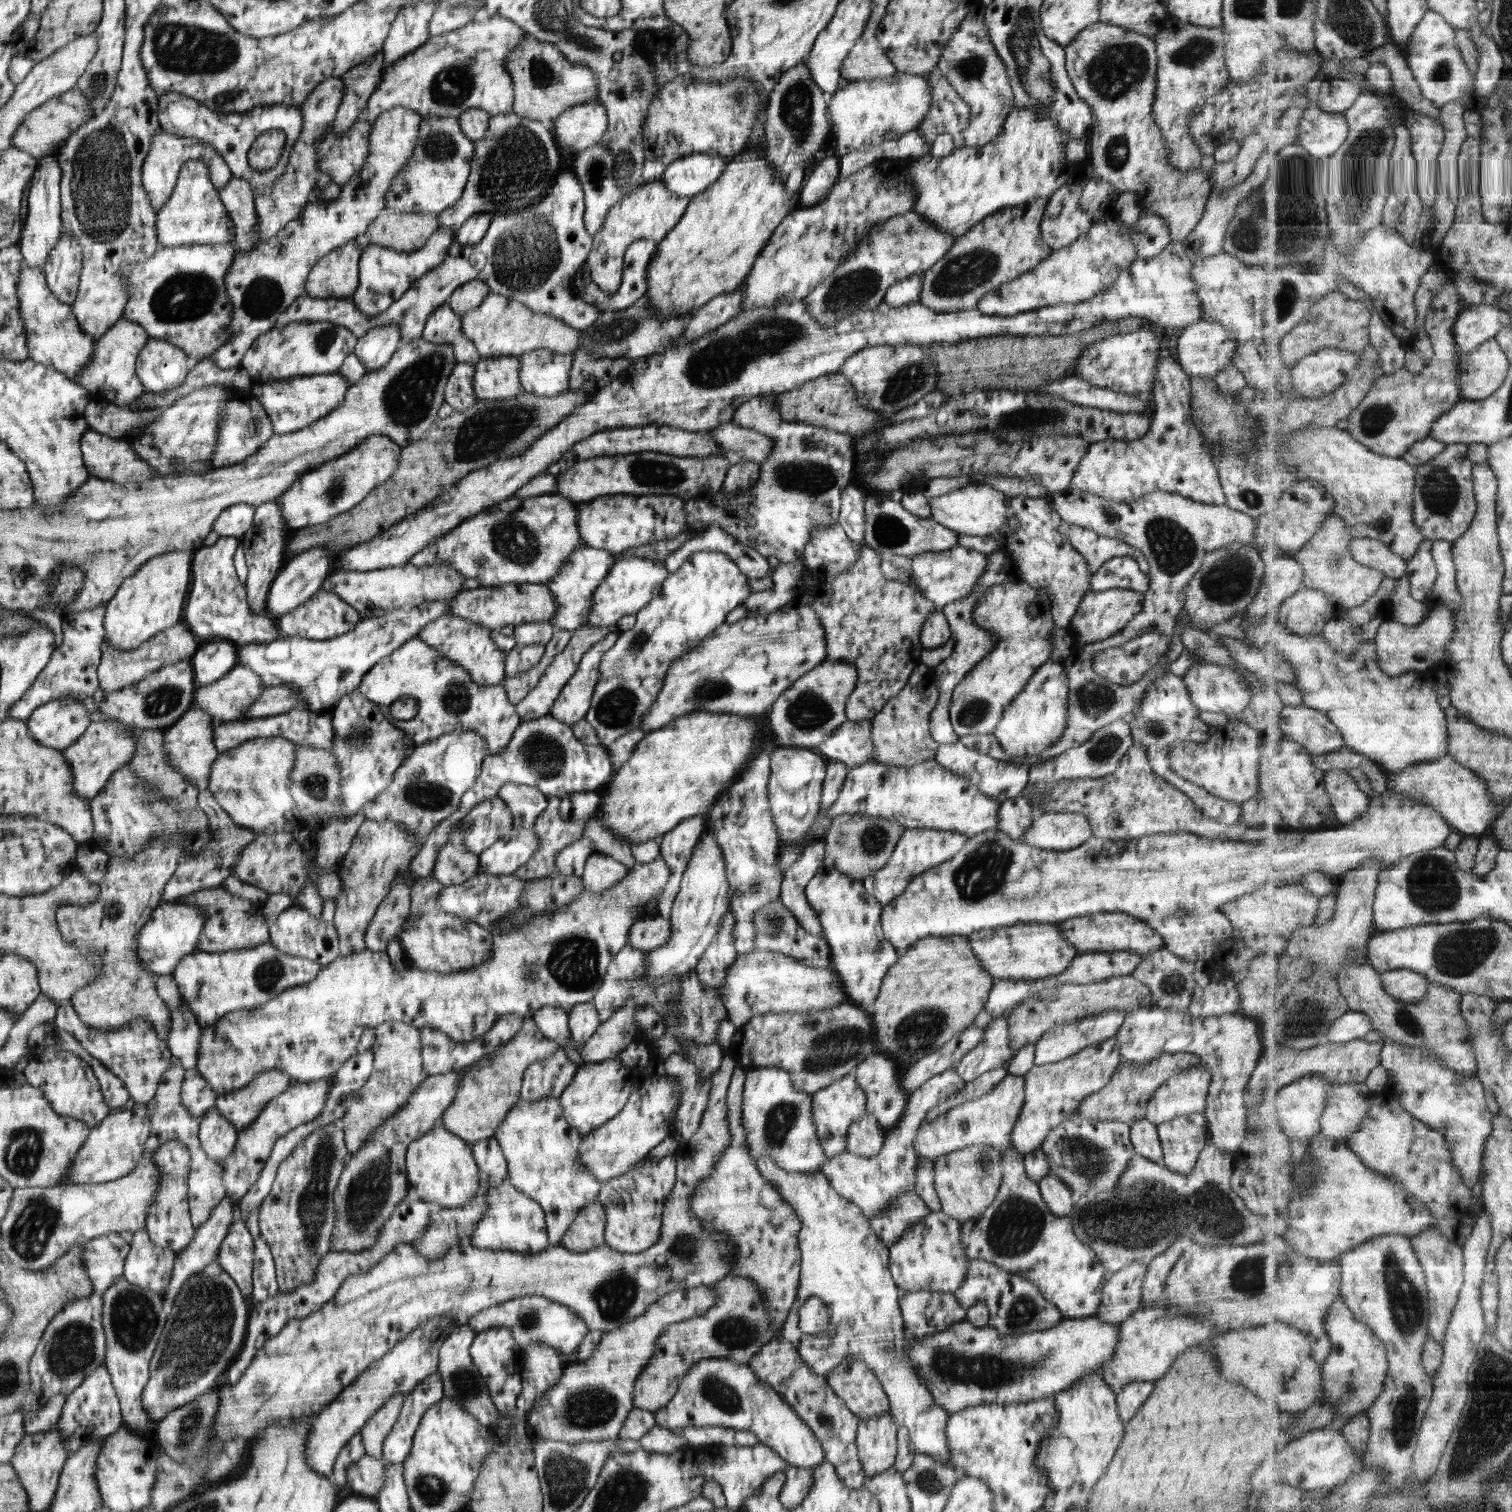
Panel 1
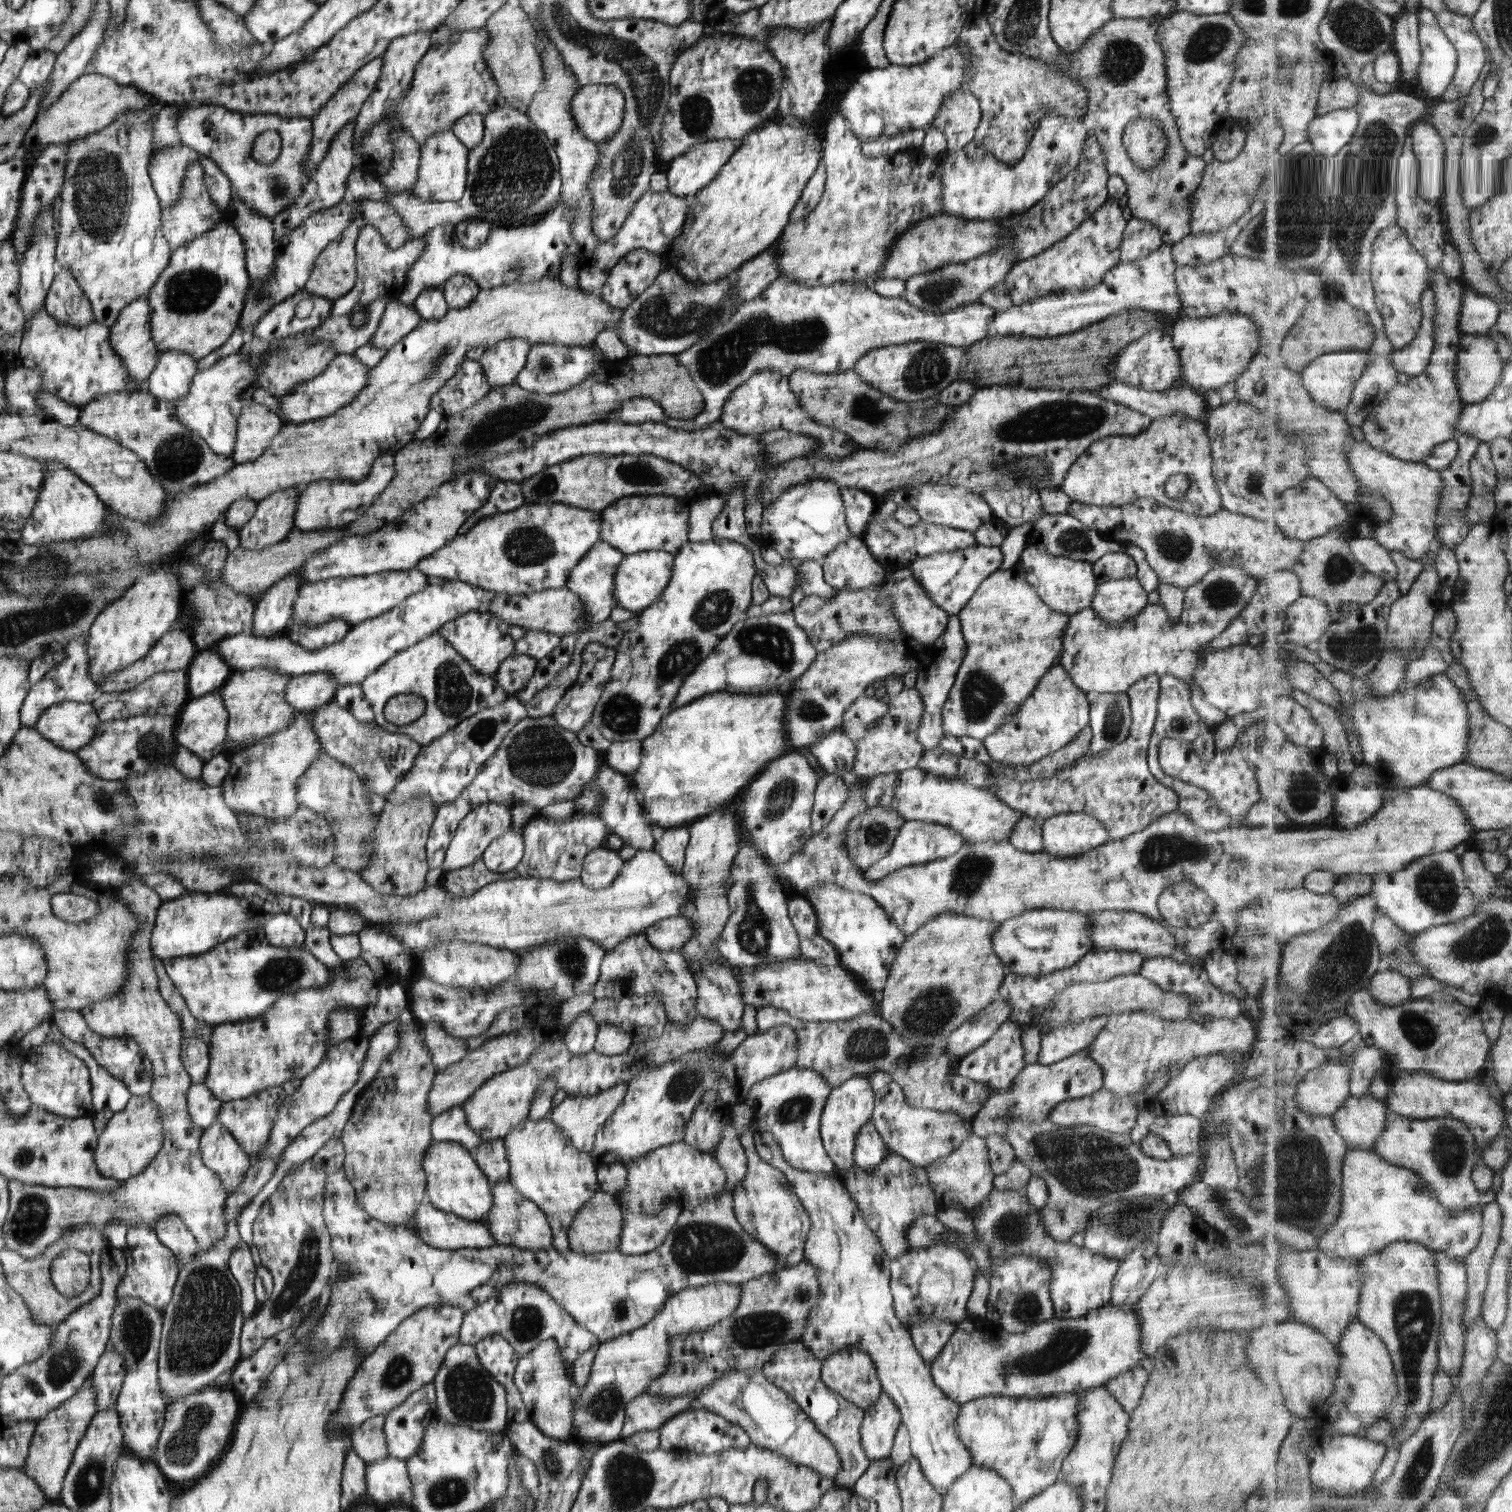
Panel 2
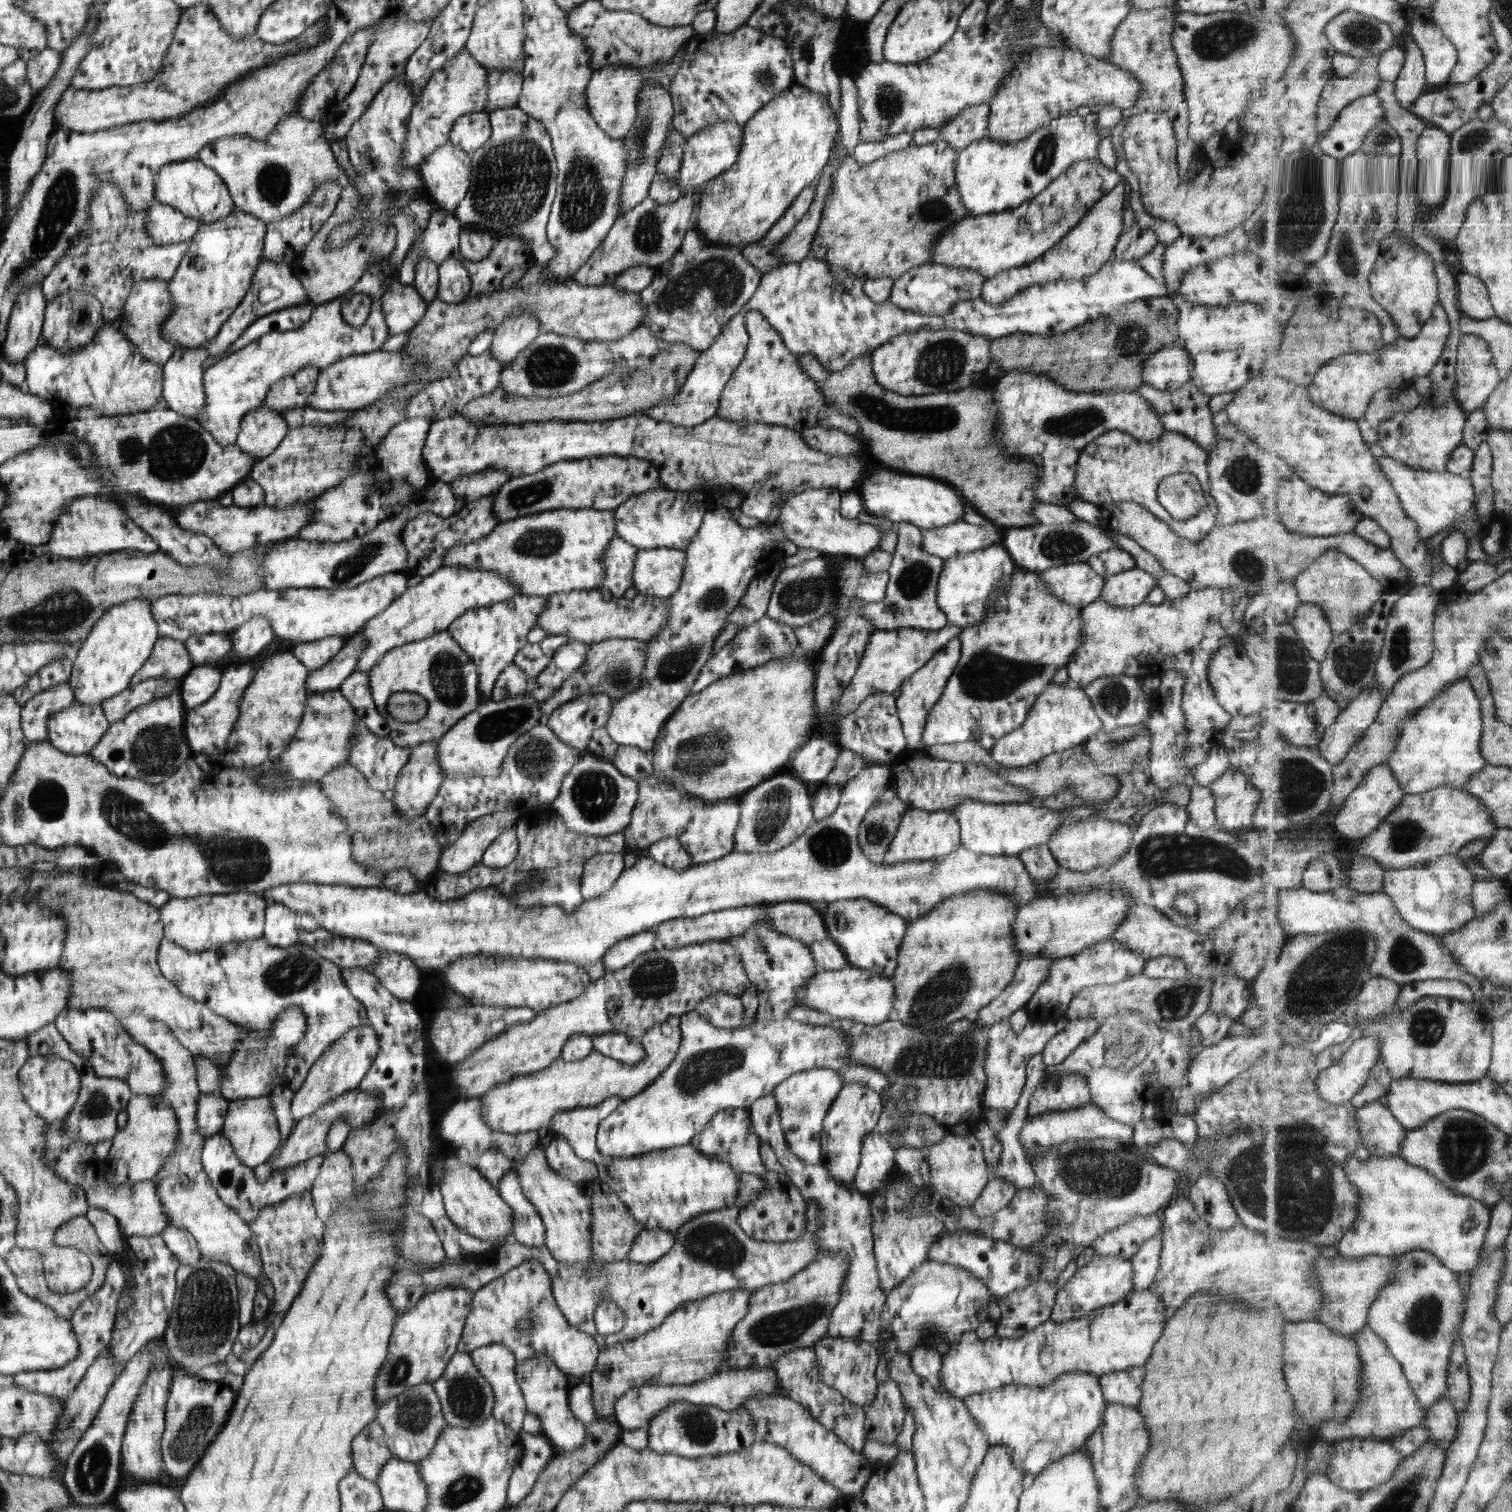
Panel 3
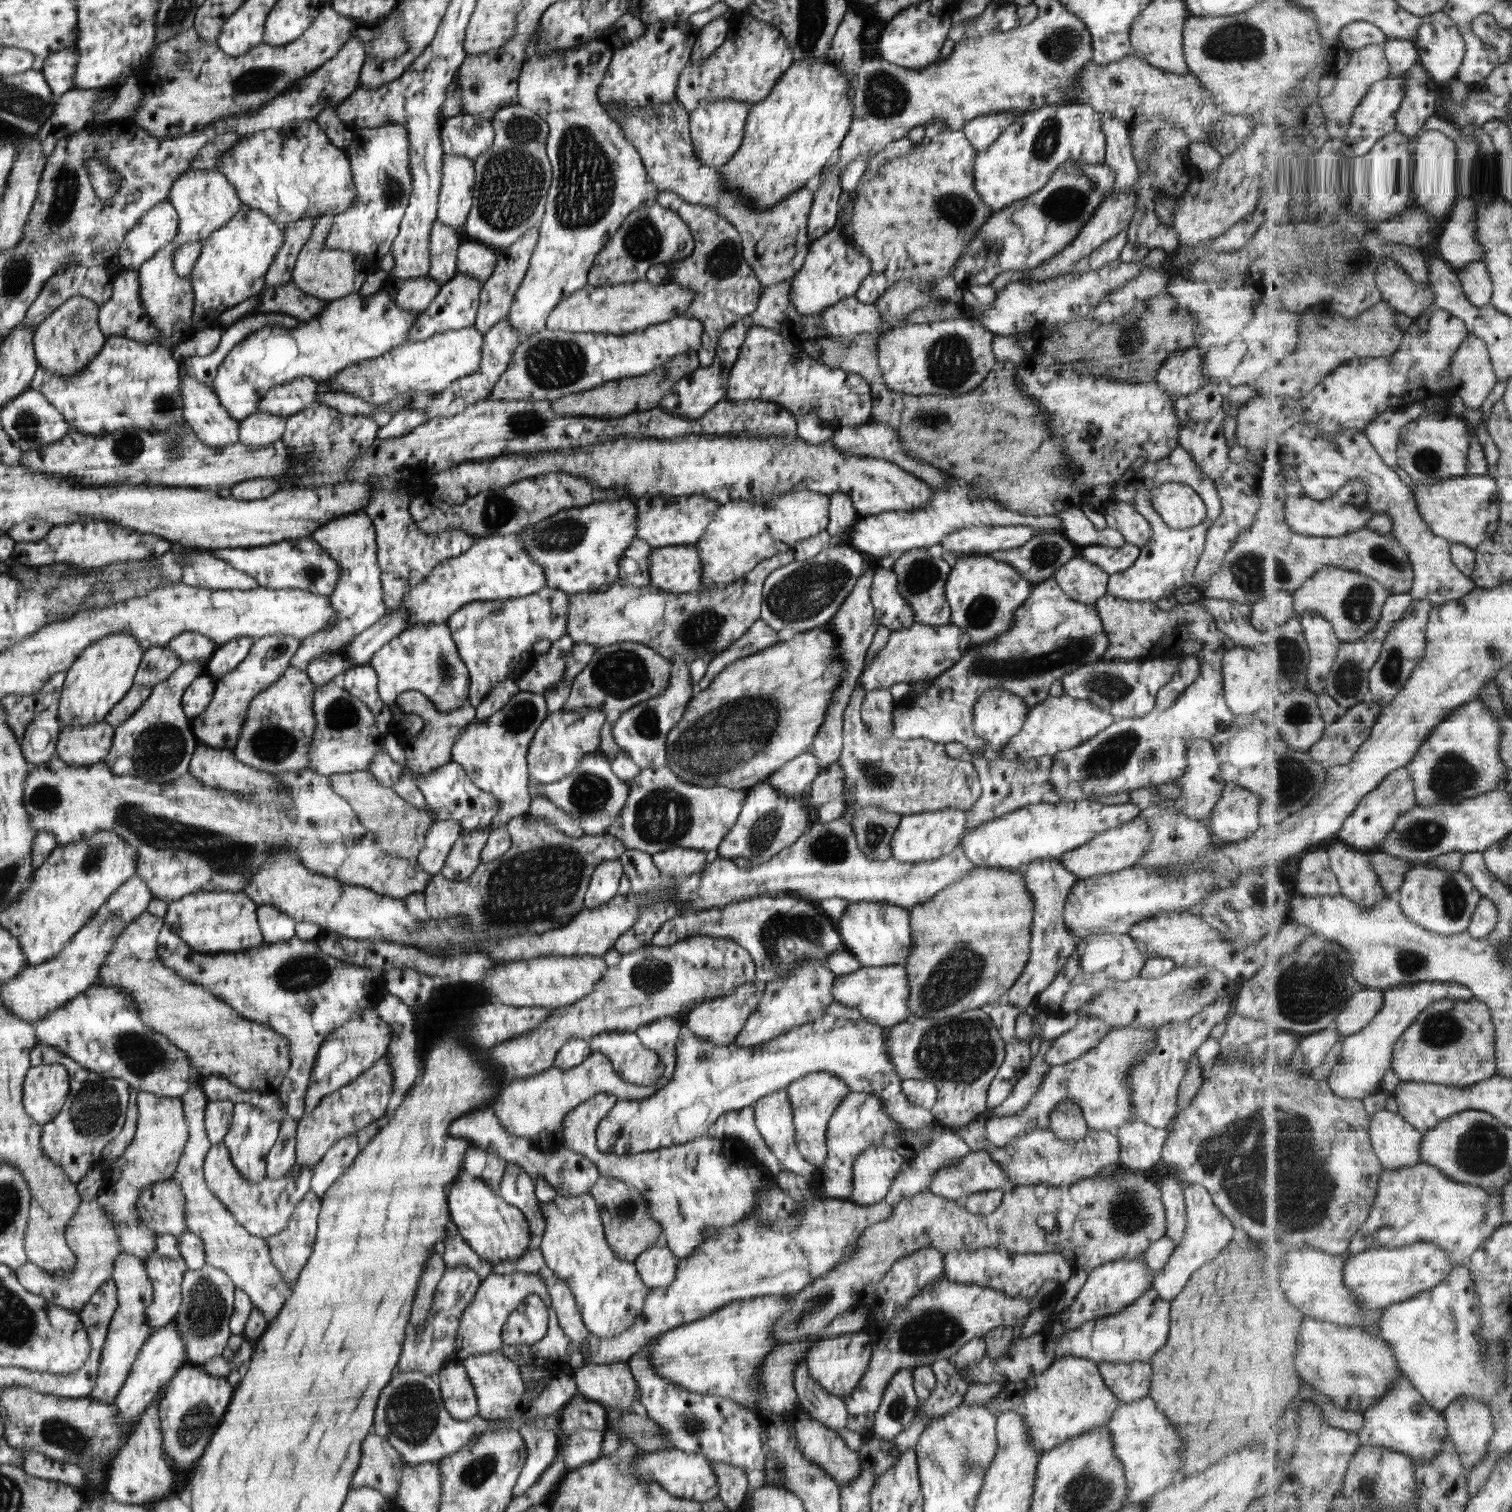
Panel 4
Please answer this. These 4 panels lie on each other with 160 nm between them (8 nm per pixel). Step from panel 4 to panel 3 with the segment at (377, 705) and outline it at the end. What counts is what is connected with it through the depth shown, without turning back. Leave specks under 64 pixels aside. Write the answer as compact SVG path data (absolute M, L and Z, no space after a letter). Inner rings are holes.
M354 670L342 680L337 689L347 698L349 706L353 707L353 714L365 721L367 729L373 735L387 736L389 729L375 710L368 683L367 672Z

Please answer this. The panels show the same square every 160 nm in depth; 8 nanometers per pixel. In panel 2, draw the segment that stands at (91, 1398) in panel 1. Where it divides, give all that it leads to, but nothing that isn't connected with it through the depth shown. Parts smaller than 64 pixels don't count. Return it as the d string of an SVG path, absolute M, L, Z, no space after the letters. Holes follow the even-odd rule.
M107 1344L90 1375L96 1392L96 1412L114 1406L125 1371L123 1357L113 1345Z

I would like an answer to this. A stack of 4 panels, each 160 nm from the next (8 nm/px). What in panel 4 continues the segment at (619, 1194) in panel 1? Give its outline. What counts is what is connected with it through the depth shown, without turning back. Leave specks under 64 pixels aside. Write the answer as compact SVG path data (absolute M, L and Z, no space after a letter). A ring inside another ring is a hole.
M655 1242L653 1247L643 1251L635 1258L633 1266L648 1289L659 1288L673 1282L676 1260L665 1244Z

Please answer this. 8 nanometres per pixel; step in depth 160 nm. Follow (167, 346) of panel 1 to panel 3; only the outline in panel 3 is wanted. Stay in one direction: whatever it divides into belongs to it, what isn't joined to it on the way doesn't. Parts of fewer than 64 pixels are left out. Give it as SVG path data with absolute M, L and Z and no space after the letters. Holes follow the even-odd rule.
M179 348L171 355L170 361L161 365L163 375L162 398L169 410L194 420L196 414L200 414L204 409L204 387L203 386L203 363L207 360L206 350L181 349Z

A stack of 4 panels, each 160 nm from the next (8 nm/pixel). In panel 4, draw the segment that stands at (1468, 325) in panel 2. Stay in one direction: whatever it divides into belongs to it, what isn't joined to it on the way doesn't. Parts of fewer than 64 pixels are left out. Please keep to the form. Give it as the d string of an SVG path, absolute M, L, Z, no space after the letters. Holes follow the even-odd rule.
M1482 260L1465 264L1457 269L1460 279L1463 281L1467 298L1475 306L1489 306L1494 298L1494 280Z

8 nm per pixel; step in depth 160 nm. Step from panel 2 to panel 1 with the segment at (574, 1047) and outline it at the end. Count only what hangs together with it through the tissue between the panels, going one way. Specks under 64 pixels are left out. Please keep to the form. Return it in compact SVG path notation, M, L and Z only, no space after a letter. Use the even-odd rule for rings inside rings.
M591 1000L573 1005L569 1012L568 1031L574 1042L587 1042L600 1023Z

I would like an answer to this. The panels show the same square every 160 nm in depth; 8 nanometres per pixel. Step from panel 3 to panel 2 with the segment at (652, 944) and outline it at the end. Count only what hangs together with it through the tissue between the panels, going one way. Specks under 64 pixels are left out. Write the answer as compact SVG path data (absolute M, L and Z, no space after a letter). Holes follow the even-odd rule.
M631 935L617 946L606 951L600 958L598 979L593 996L595 1001L602 998L620 999L625 994L659 995L664 1006L667 1023L677 1023L684 1029L696 1016L696 984L679 950L660 951L653 948L643 936Z

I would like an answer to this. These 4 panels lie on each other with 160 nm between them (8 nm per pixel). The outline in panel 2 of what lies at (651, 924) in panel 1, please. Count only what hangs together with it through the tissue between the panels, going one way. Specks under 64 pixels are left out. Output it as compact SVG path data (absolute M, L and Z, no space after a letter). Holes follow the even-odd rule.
M678 914L648 926L642 934L653 948L675 952L694 936L694 926L688 918Z

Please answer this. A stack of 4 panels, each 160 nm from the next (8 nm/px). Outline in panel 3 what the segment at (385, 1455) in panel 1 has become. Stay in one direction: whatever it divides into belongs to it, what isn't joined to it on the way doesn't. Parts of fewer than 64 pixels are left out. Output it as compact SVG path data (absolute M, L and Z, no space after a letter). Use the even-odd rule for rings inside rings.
M432 1383L406 1386L401 1393L377 1406L375 1419L385 1432L391 1454L399 1460L413 1464L430 1454L438 1436L448 1426L441 1414L440 1402Z

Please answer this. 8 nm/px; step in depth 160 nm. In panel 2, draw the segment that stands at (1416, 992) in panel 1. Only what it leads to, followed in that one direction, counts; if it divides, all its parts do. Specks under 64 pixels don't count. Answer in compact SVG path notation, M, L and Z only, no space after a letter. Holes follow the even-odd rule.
M1389 968L1378 972L1371 982L1371 995L1381 1004L1388 1006L1402 1005L1413 996L1414 981L1398 970Z

